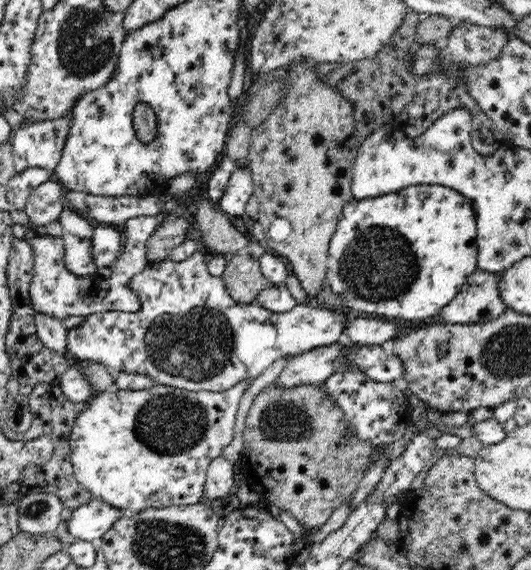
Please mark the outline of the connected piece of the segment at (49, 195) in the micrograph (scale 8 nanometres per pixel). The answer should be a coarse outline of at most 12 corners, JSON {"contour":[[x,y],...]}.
{"contour":[[53,180],[32,190],[25,211],[34,226],[59,220],[68,208]]}

